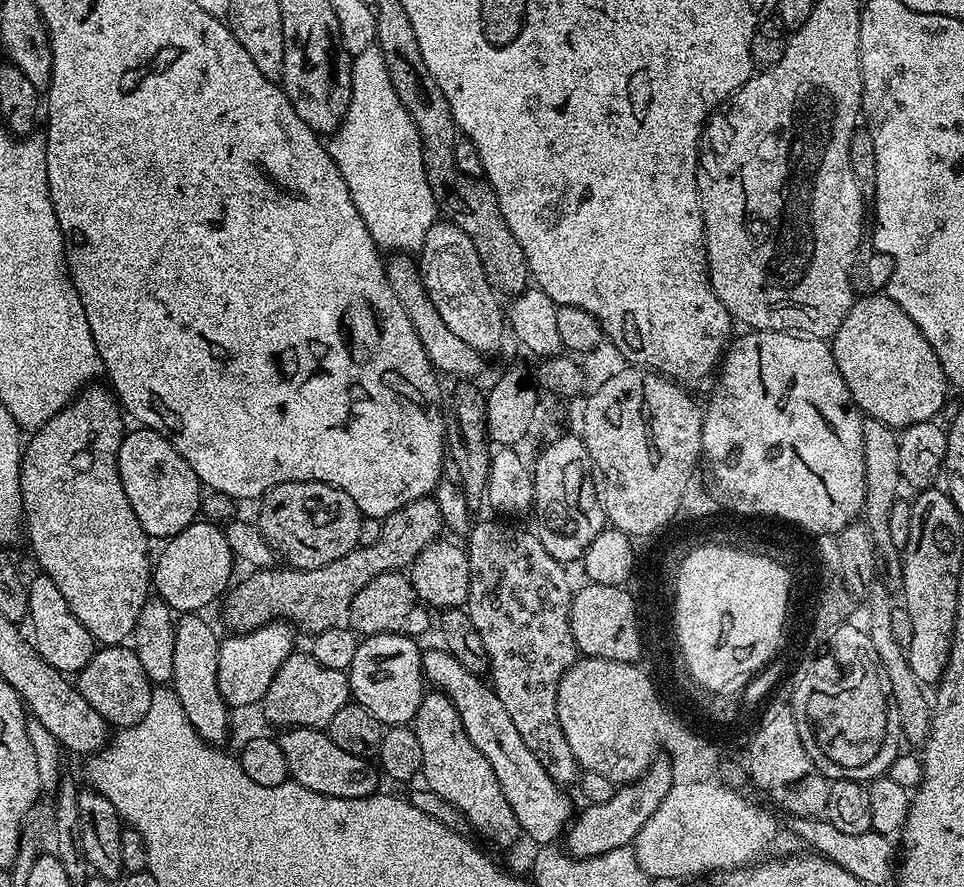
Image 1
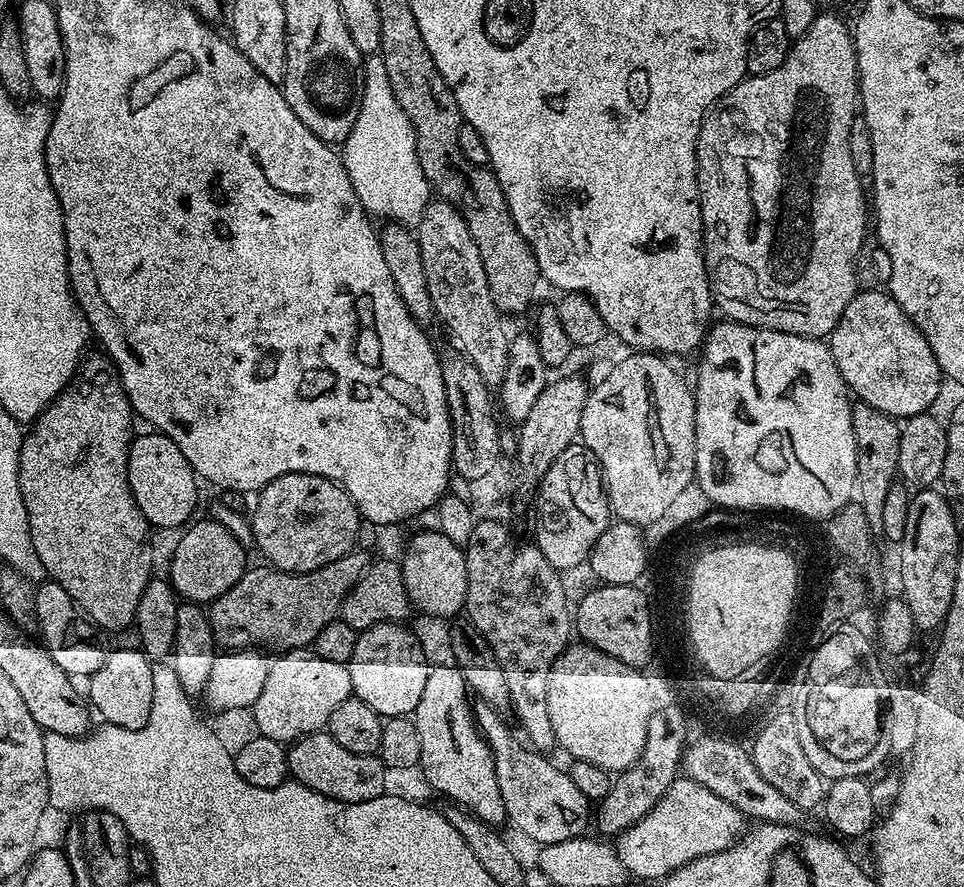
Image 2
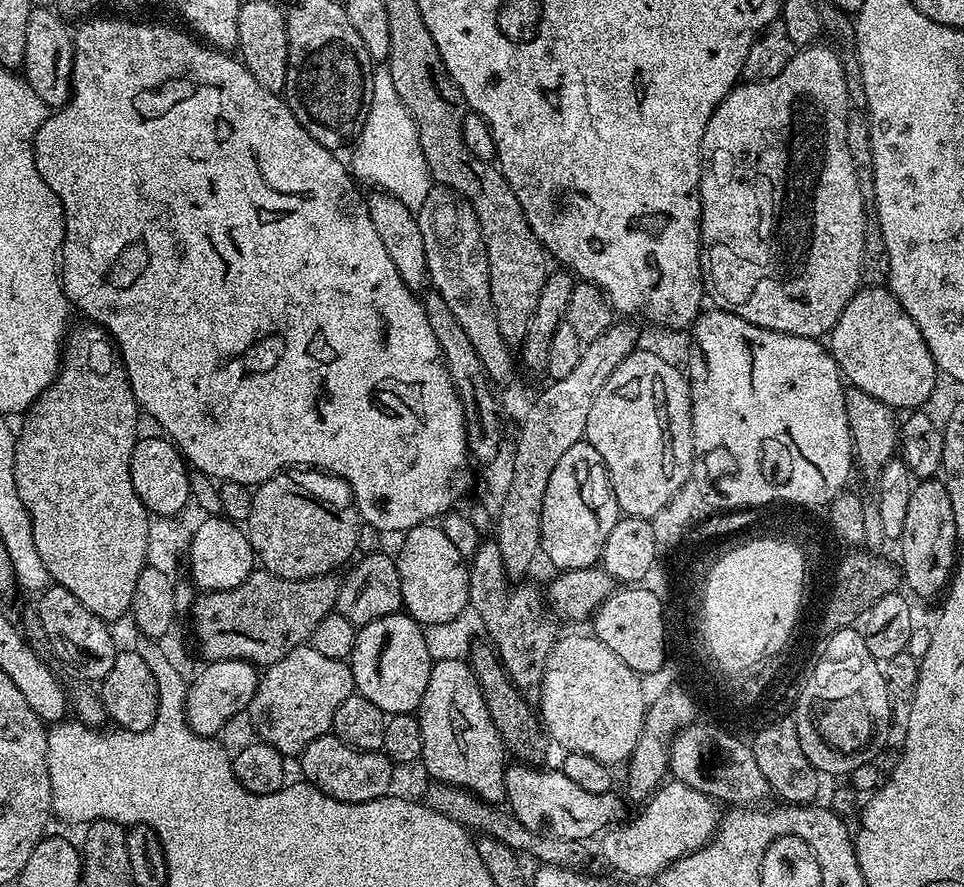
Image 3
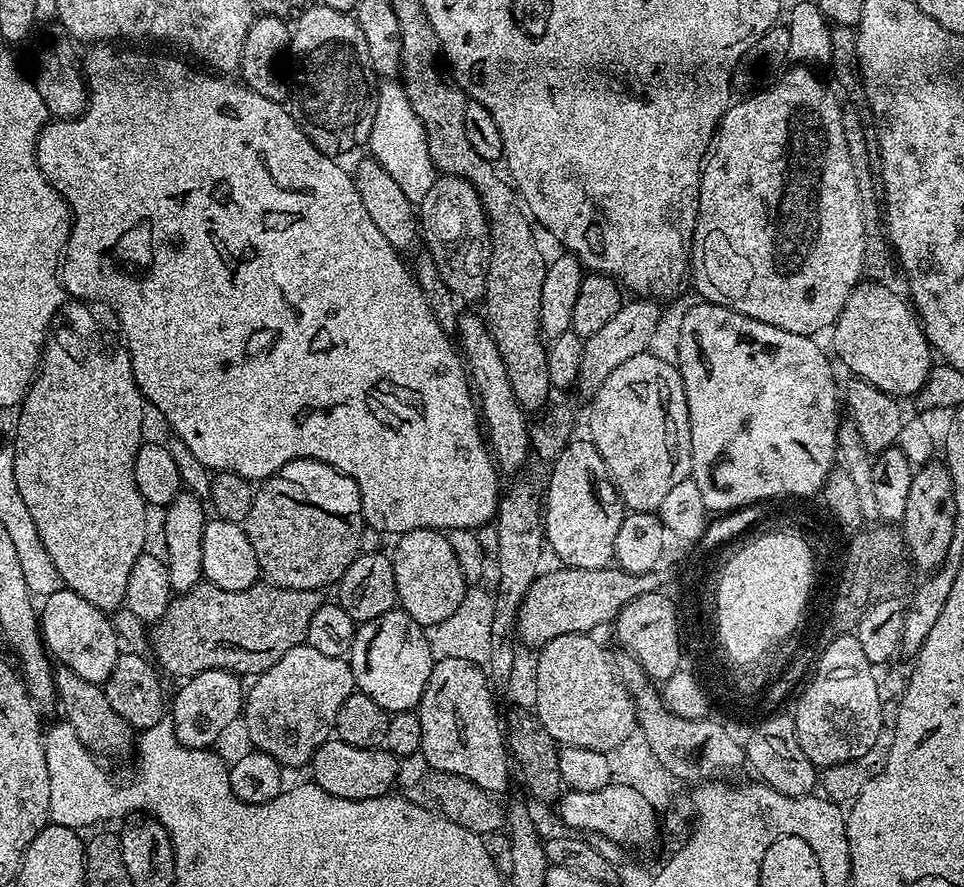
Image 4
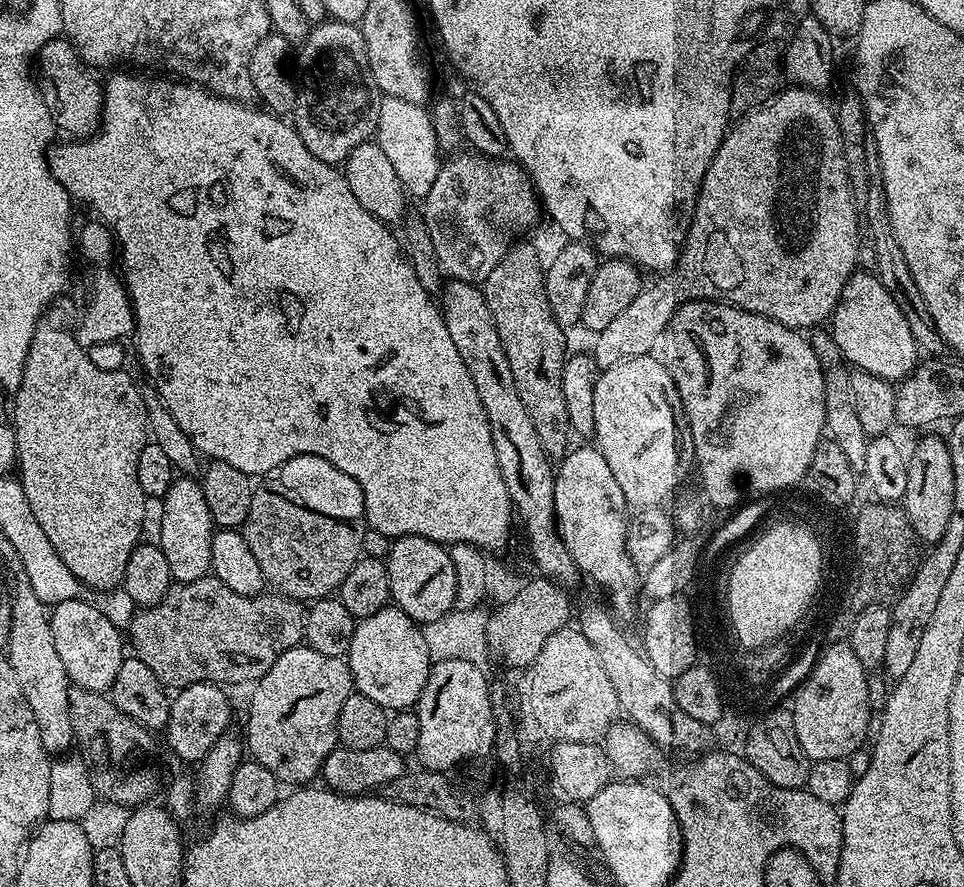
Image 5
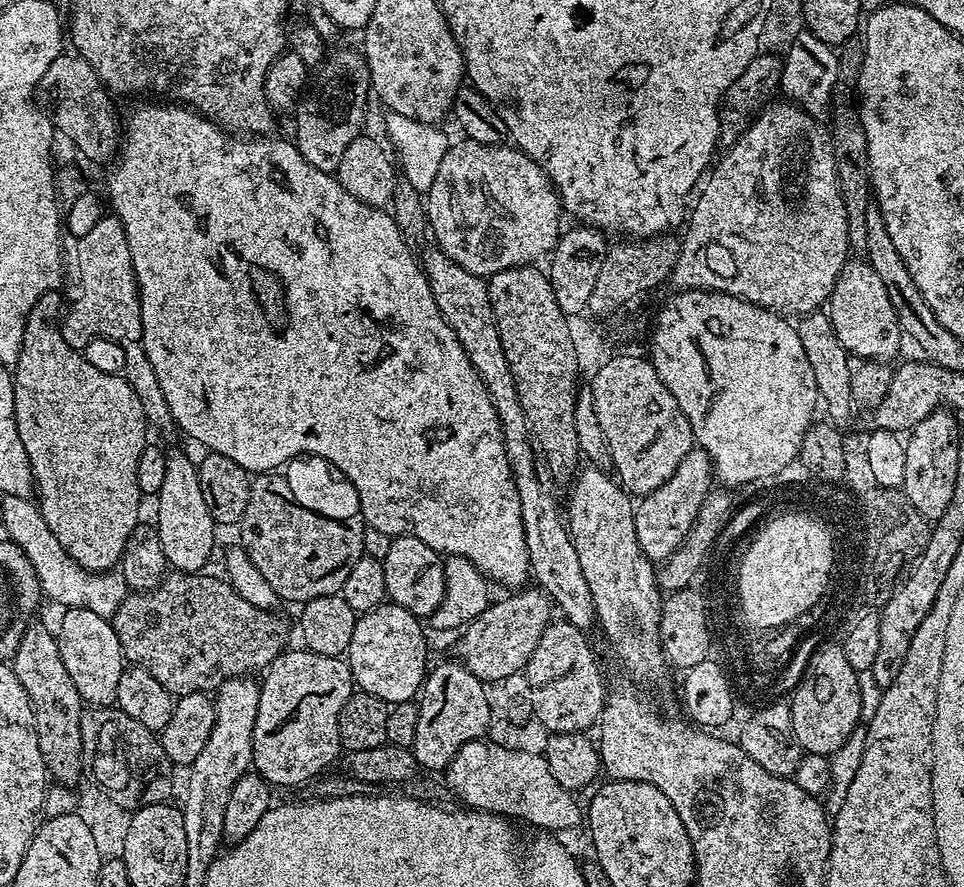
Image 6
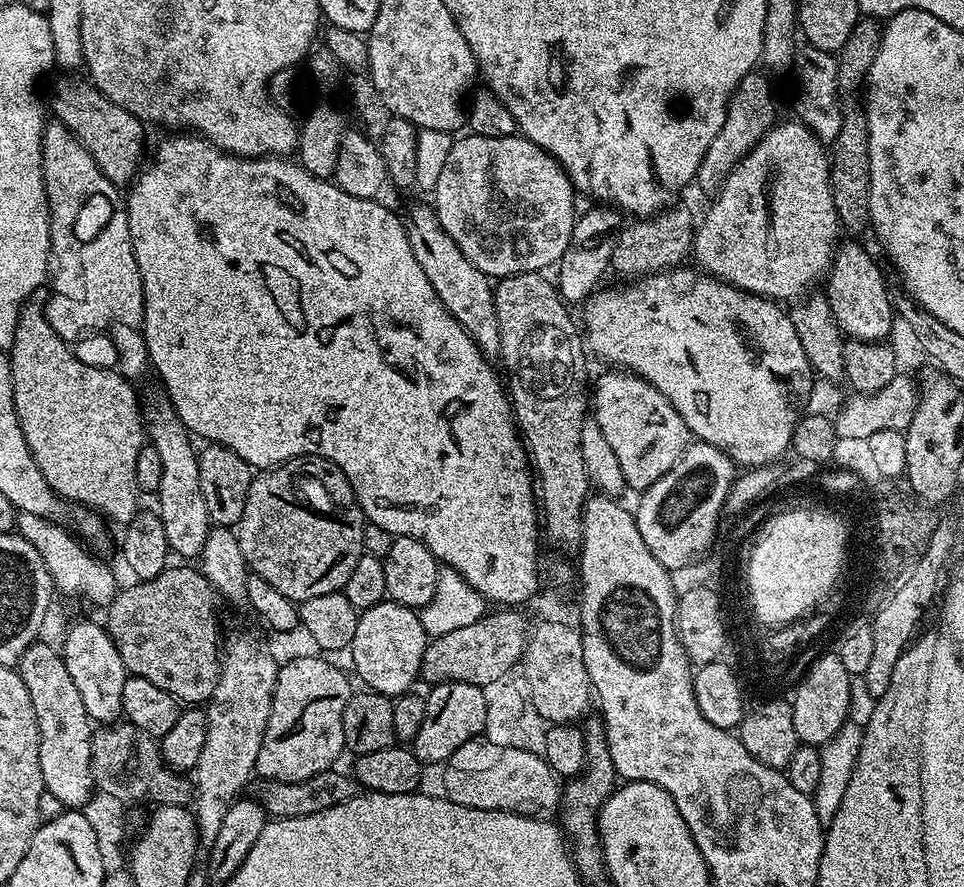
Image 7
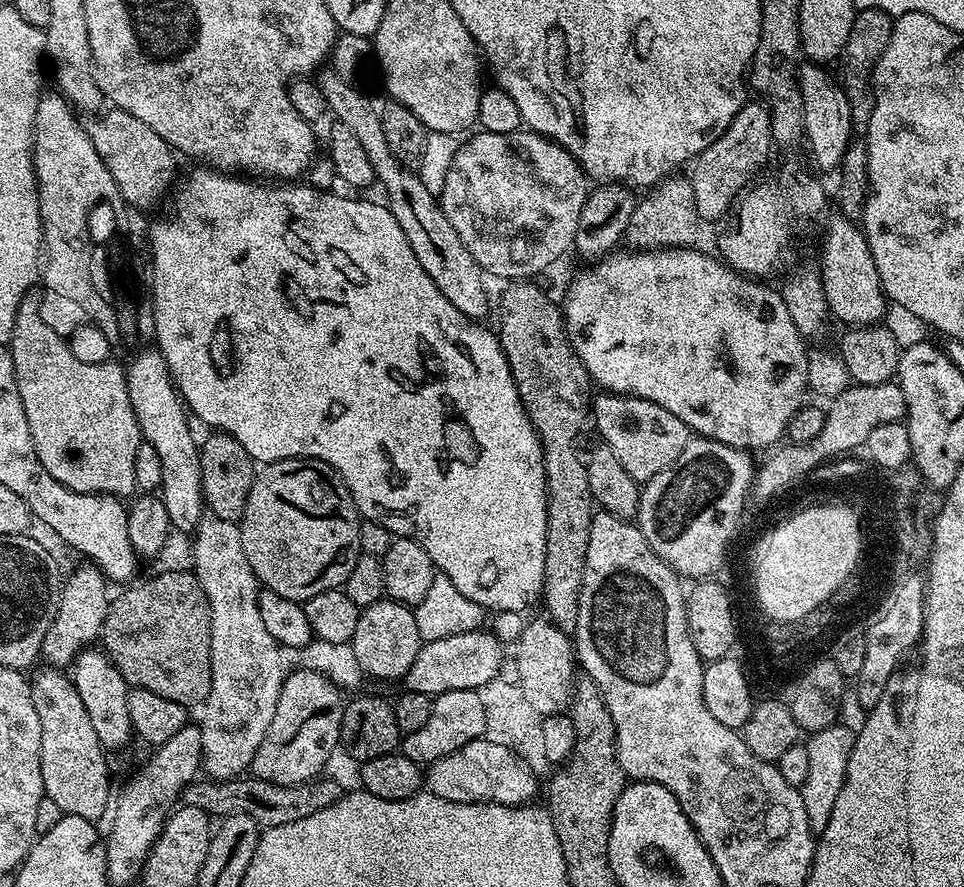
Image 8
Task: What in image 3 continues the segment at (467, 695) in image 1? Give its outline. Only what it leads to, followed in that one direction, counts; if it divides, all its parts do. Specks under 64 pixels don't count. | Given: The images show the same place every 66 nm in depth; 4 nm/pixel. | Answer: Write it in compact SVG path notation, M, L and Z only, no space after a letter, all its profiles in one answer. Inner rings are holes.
M523 762L509 763L504 769L504 800L522 826L536 830L543 820L548 820L551 835L584 842L587 836L603 833L609 826L623 821L620 819L624 816L625 801L620 801L615 791L590 794L590 790L582 790L582 786L570 782L563 770L539 772L538 769Z

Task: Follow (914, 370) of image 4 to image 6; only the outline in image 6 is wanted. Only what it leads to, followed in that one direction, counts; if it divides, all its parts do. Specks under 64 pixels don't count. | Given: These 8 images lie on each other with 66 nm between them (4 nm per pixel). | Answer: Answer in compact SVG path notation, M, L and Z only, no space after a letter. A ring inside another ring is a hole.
M849 259L848 263L844 265L826 308L830 313L834 334L838 336L838 341L849 354L861 356L867 360L888 362L891 361L891 356L899 350L900 340L902 341L902 329L898 322L898 314L894 310L894 306L890 306L890 297L886 294L886 286L882 282L882 278L878 278L874 266L869 264L867 259L859 259Z

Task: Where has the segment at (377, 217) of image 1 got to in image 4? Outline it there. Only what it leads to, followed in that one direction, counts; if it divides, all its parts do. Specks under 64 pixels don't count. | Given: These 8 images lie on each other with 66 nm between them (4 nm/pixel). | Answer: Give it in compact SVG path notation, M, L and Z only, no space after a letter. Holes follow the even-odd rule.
M384 78L377 83L374 126L368 135L366 148L372 151L369 152L371 159L378 161L386 174L398 182L402 194L410 198L412 205L419 206L422 198L426 198L430 191L430 186L437 180L438 173L426 150L426 130L422 122L418 122L418 114L414 114L406 98L403 83L395 79Z

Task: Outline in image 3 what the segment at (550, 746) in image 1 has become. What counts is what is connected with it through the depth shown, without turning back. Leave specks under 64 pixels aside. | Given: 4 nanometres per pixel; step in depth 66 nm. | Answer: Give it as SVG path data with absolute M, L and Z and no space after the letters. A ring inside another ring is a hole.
M485 539L471 556L468 566L470 594L468 602L483 624L492 648L503 664L509 679L524 694L535 693L542 682L546 658L556 645L558 620L550 611L545 597L529 582L520 582L513 586L502 566L502 554L495 539Z

